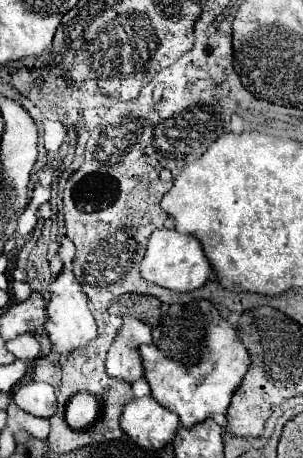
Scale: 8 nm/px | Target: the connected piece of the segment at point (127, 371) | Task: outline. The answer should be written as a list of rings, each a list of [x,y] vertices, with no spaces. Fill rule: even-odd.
[[[123,317],[123,325],[115,335],[113,345],[107,351],[105,369],[111,377],[123,381],[137,381],[143,377],[143,365],[139,357],[139,345],[151,343],[151,329],[135,317]]]

